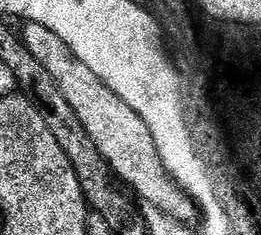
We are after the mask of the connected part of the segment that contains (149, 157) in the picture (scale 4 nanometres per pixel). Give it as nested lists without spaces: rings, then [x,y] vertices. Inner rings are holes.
[[[27,22],[23,27],[25,28],[24,31],[22,29],[24,46],[30,51],[30,55],[34,55],[34,59],[38,59],[38,63],[42,63],[42,67],[54,77],[54,83],[58,83],[59,90],[66,97],[66,103],[70,103],[74,115],[78,115],[78,123],[86,127],[86,135],[94,139],[94,145],[104,156],[105,166],[111,172],[113,169],[141,197],[141,202],[158,207],[163,213],[170,211],[170,216],[174,217],[172,189],[177,184],[163,166],[154,138],[143,119],[105,85],[102,79],[92,74],[91,69],[75,57],[58,35],[48,31],[40,23]]]

